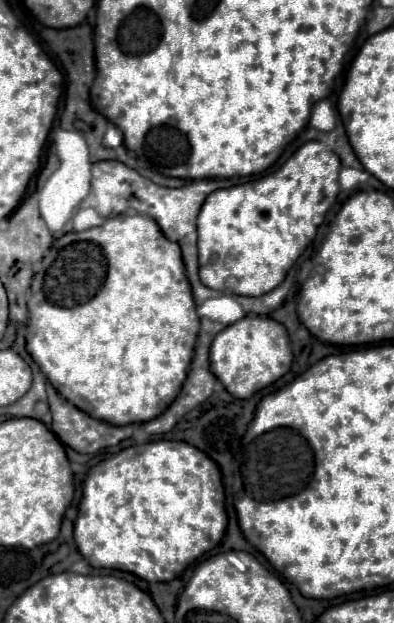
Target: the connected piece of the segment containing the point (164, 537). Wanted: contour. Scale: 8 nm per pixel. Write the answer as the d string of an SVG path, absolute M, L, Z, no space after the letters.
M155 441L119 451L89 469L75 521L79 553L93 565L129 571L145 581L171 581L223 539L227 527L225 491L219 467L185 441Z

